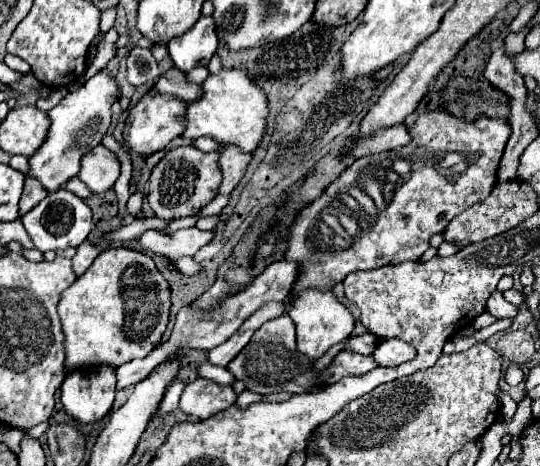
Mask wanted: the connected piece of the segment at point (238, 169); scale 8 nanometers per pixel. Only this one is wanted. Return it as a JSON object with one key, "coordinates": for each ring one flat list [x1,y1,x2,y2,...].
{"coordinates":[[222,144,218,154,220,154,218,164,222,170,222,182,220,182,220,188,216,190,216,196,228,196,232,192,232,188,240,182,246,166,250,162,250,154,244,154,234,144]]}

